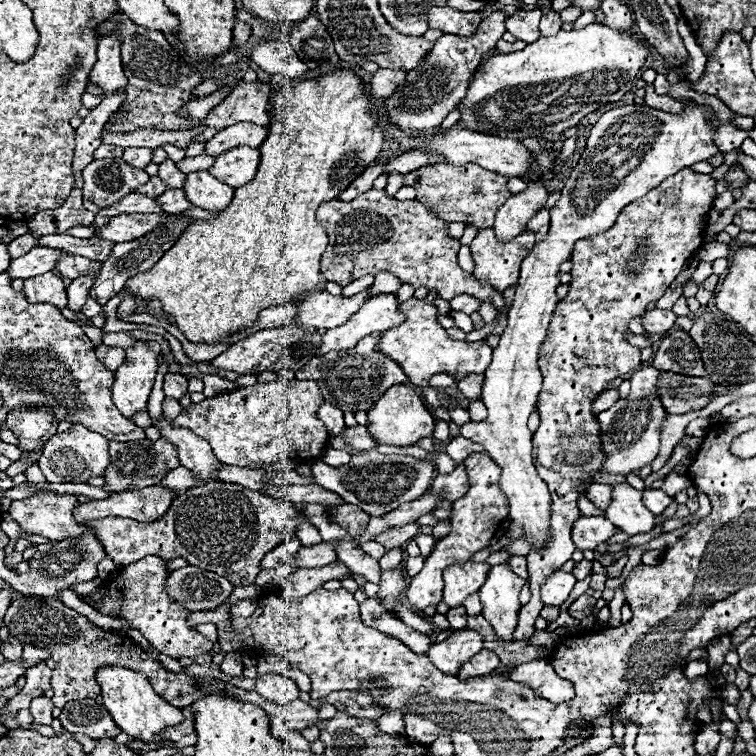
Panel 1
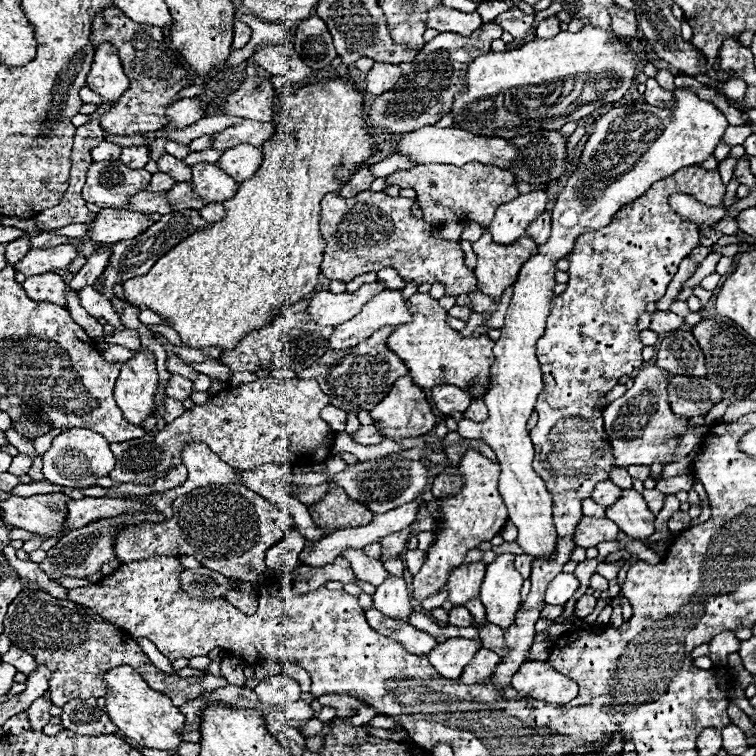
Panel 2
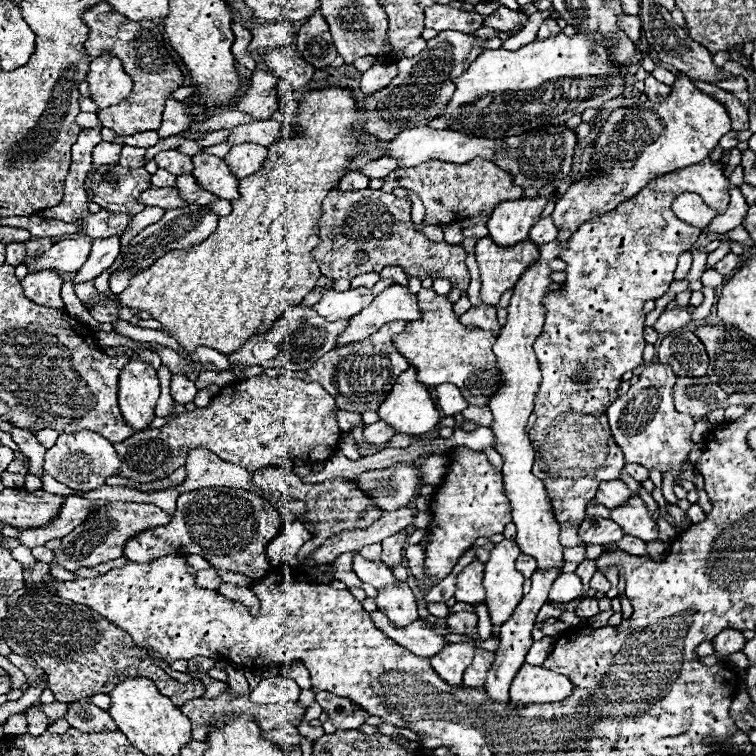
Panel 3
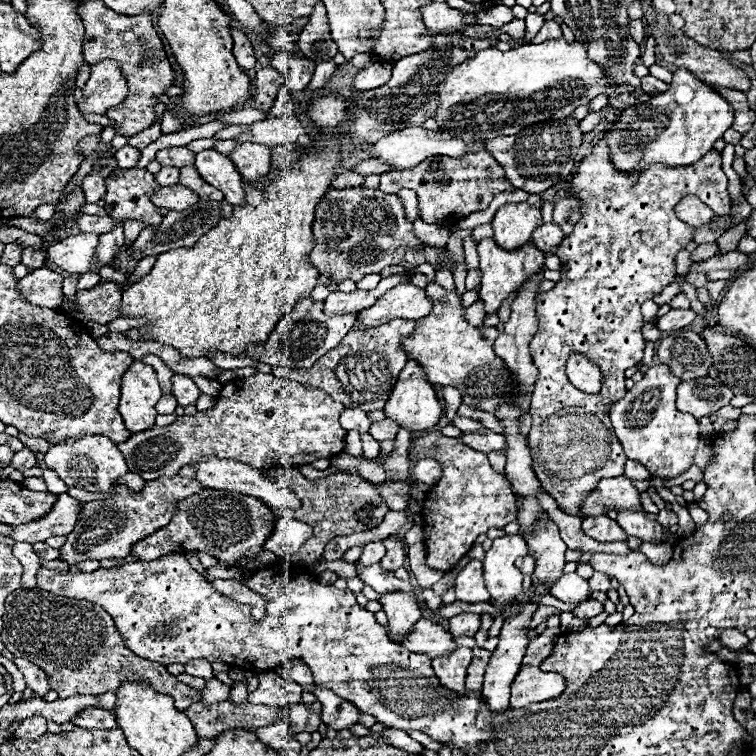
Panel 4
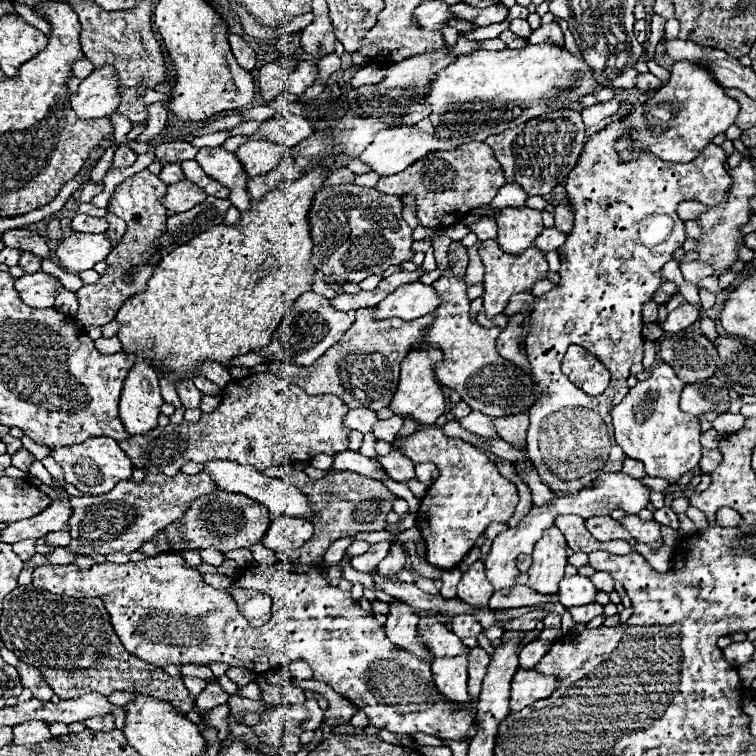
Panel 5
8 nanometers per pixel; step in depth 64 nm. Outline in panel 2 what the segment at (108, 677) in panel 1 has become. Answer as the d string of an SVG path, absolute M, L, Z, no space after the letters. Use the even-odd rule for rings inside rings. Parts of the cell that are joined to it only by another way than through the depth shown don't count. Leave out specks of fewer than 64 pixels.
M130 666L112 668L104 674L104 684L108 688L104 696L106 712L124 736L132 738L144 748L156 748L156 750L176 750L182 744L176 732L184 728L186 718L170 702L168 696L152 690L138 672L134 672Z

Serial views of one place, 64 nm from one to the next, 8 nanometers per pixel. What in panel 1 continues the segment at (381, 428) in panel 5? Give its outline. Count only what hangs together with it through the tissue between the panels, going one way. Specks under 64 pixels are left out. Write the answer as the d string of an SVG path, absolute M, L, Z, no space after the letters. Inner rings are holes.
M360 424L348 426L348 428L344 428L344 430L340 432L340 436L342 436L342 440L344 440L350 448L354 448L354 450L376 448L376 442L370 438L366 426L360 426Z

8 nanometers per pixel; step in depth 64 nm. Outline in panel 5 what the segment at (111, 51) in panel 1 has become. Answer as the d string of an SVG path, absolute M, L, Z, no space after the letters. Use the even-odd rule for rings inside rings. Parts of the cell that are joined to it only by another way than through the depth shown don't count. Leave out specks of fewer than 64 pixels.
M106 64L80 82L78 92L70 98L74 112L82 120L94 120L114 114L120 104L120 82L114 66Z

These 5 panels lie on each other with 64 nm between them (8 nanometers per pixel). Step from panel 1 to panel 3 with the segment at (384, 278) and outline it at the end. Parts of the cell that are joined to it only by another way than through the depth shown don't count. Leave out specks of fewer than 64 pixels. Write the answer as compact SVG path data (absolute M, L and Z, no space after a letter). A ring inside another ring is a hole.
M386 266L386 268L382 268L380 276L382 278L392 278L394 284L400 284L400 286L406 286L408 284L408 276L398 266Z

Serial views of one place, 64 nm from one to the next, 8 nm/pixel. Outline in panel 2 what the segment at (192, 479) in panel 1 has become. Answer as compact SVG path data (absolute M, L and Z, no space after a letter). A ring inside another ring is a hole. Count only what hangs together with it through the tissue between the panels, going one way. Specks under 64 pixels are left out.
M176 466L172 468L166 476L162 476L160 480L156 480L152 486L156 488L156 492L166 492L166 490L172 490L172 488L178 488L186 482L188 478L188 472L186 472L185 466Z

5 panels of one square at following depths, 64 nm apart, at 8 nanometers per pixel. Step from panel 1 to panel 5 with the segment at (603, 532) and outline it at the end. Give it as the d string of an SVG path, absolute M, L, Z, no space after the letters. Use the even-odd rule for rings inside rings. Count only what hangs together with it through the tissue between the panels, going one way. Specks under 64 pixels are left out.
M594 516L584 522L586 530L598 540L598 542L608 542L608 540L628 540L628 530L620 526L618 520L610 516Z

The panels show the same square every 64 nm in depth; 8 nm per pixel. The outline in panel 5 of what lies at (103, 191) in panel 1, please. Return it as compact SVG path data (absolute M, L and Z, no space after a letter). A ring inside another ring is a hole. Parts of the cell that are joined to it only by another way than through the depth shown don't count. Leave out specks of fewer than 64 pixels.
M142 170L130 178L126 178L122 184L118 184L110 196L108 202L108 212L120 216L122 220L128 222L128 230L124 234L124 238L120 240L118 248L112 250L106 258L108 264L108 274L102 276L102 280L98 280L96 284L90 286L82 286L76 296L78 296L78 312L76 312L76 324L80 328L88 328L88 326L104 326L108 322L114 320L118 308L122 306L124 298L142 292L146 288L148 276L154 272L154 266L148 264L148 258L158 252L156 250L156 240L158 236L162 236L164 232L164 220L166 216L166 208L158 202L160 196L164 196L164 182L148 172Z

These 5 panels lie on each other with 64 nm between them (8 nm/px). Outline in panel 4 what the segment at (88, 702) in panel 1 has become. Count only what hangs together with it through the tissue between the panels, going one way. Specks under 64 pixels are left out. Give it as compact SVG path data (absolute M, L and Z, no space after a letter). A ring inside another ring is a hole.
M84 708L70 722L80 726L80 728L88 728L88 730L94 730L94 728L96 730L100 730L100 728L118 728L116 718L112 716L112 712L102 710L102 708Z

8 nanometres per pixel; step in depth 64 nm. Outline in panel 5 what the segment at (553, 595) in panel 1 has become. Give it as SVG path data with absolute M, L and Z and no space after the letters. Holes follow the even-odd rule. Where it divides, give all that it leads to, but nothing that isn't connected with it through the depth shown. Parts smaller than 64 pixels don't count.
M576 574L576 576L564 576L564 580L560 580L558 584L556 594L560 604L564 604L566 608L572 608L572 606L594 602L596 588L592 588L590 578Z

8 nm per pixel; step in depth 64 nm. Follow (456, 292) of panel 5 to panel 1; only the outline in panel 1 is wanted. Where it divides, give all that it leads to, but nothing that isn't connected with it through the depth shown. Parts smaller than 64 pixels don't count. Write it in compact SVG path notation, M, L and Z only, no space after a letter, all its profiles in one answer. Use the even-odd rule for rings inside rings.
M410 298L402 302L398 310L406 316L406 320L400 326L390 328L382 334L382 338L376 344L376 352L382 352L384 356L394 360L414 386L422 386L422 388L428 386L430 376L438 372L448 372L456 380L462 380L470 372L478 372L478 374L486 372L488 364L492 362L492 348L488 344L484 342L468 344L460 340L450 340L446 336L446 330L436 322L436 314L438 314L436 308L426 304L424 300Z

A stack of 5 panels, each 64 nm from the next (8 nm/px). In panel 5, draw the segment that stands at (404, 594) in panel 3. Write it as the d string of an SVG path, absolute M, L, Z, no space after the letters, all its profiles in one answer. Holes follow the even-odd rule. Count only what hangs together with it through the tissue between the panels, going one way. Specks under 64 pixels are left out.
M392 600L390 610L388 610L388 622L384 624L384 628L386 628L388 638L396 646L400 646L420 658L432 660L432 656L428 654L428 650L424 648L424 644L416 636L418 620L420 620L420 616L418 616L416 608L404 604L402 600Z

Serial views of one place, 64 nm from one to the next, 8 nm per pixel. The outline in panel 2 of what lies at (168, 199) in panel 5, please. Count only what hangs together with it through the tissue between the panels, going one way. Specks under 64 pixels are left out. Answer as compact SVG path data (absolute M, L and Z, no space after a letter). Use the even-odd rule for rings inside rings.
M138 192L136 196L132 196L132 198L128 200L128 210L144 212L144 214L156 212L156 214L164 216L164 214L168 214L172 208L168 206L166 192Z

